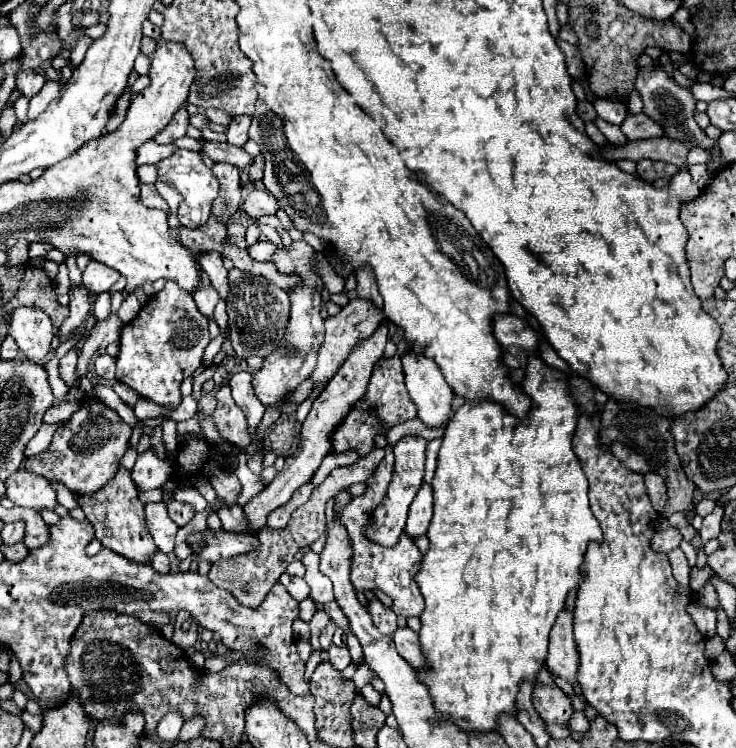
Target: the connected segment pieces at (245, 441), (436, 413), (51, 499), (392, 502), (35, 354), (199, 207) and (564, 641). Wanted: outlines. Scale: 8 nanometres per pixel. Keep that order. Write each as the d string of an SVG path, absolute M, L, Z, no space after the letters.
M222 385L216 391L216 411L212 413L212 421L218 429L218 433L232 445L246 449L252 439L250 439L250 431L248 431L248 423L246 417L242 413L242 409L234 403L232 395L230 395L230 387Z
M406 351L402 355L402 369L410 399L418 407L418 417L428 427L448 423L452 417L454 393L446 383L440 367L424 355Z
M18 469L6 479L6 497L16 505L32 507L36 511L42 507L56 507L56 493L52 485L42 475L34 475L24 469Z
M404 437L394 445L394 475L392 481L388 485L386 497L384 501L370 513L370 523L366 525L364 535L382 547L394 547L404 531L404 523L406 523L406 515L408 515L408 507L414 501L420 485L422 485L422 475L424 475L424 459L426 459L426 445L428 441L422 437Z
M18 307L10 315L8 335L14 337L20 351L34 363L42 363L50 351L54 327L50 317L36 307Z
M176 149L170 157L158 161L158 179L170 183L180 195L182 195L182 203L178 207L178 219L184 227L188 229L196 229L200 225L204 225L208 221L210 215L210 207L212 201L218 195L218 181L214 179L212 171L202 163L202 157L196 151L188 151L188 149Z
M564 607L558 613L556 623L550 631L550 645L546 657L548 669L566 681L574 681L578 671L578 651L574 647L572 625L574 625L574 613Z

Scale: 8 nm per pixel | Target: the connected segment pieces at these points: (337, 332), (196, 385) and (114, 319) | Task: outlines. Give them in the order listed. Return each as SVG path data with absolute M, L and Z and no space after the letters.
M352 299L338 315L328 317L326 319L326 339L324 339L322 347L318 349L318 365L312 375L314 383L318 385L320 381L332 379L334 373L338 371L338 367L342 365L342 359L346 359L350 347L354 347L354 343L358 343L358 339L368 339L370 333L374 333L382 321L384 321L382 309L378 309L370 299Z
M211 366L207 368L202 374L194 377L192 395L196 400L198 400L200 397L200 389L202 389L202 385L205 381L213 377L215 370L216 367Z
M110 313L104 321L98 321L94 325L94 329L90 331L88 339L84 341L82 353L78 357L78 375L84 377L88 371L88 363L90 363L90 355L94 355L98 349L104 349L106 345L114 343L120 339L120 331L122 331L124 323L118 317L118 313Z

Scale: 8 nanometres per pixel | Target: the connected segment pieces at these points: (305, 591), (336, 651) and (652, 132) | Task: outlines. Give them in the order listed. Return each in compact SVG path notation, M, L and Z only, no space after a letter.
M288 573L282 575L282 585L286 587L286 591L296 599L296 601L304 601L310 595L310 587L304 579L300 577L292 577Z
M334 645L334 647L328 649L328 653L330 653L330 663L336 671L344 671L350 665L350 653L348 653L346 647L336 647Z
M638 113L638 115L626 115L626 119L622 121L620 125L622 133L630 139L630 141L636 141L636 139L650 139L650 137L662 137L664 131L662 127L650 119L648 115L644 113Z

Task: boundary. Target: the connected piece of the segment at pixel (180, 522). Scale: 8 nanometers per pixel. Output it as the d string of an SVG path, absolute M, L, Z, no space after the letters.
M174 499L168 501L168 515L178 527L184 527L194 517L194 513L196 513L194 507L188 505L188 503L180 503L180 501L174 501Z

